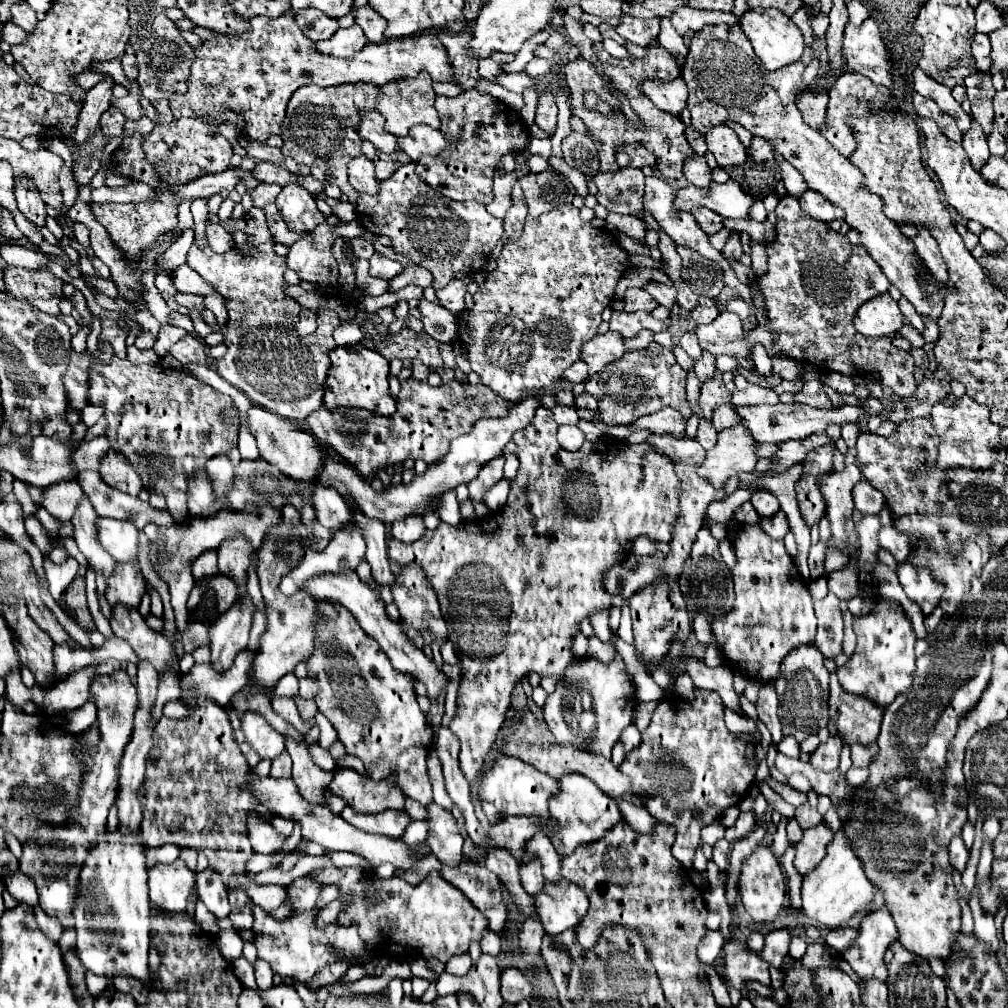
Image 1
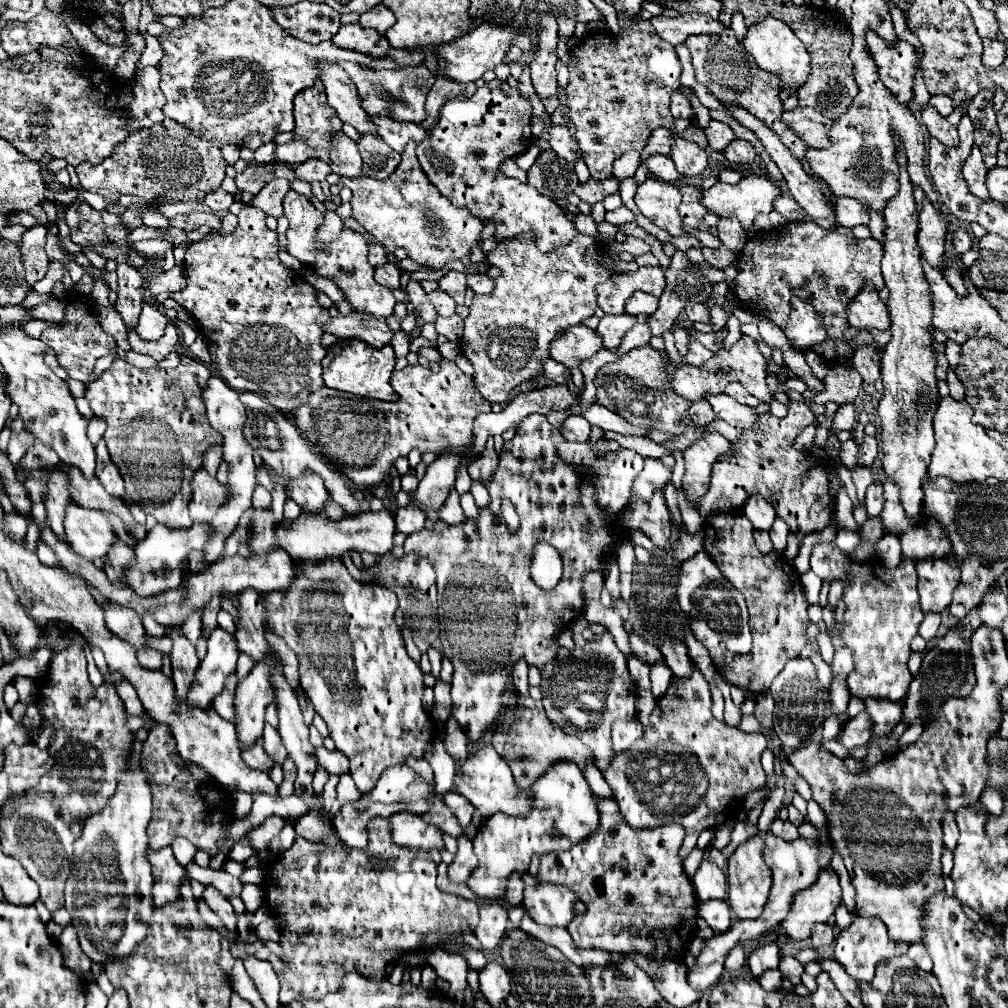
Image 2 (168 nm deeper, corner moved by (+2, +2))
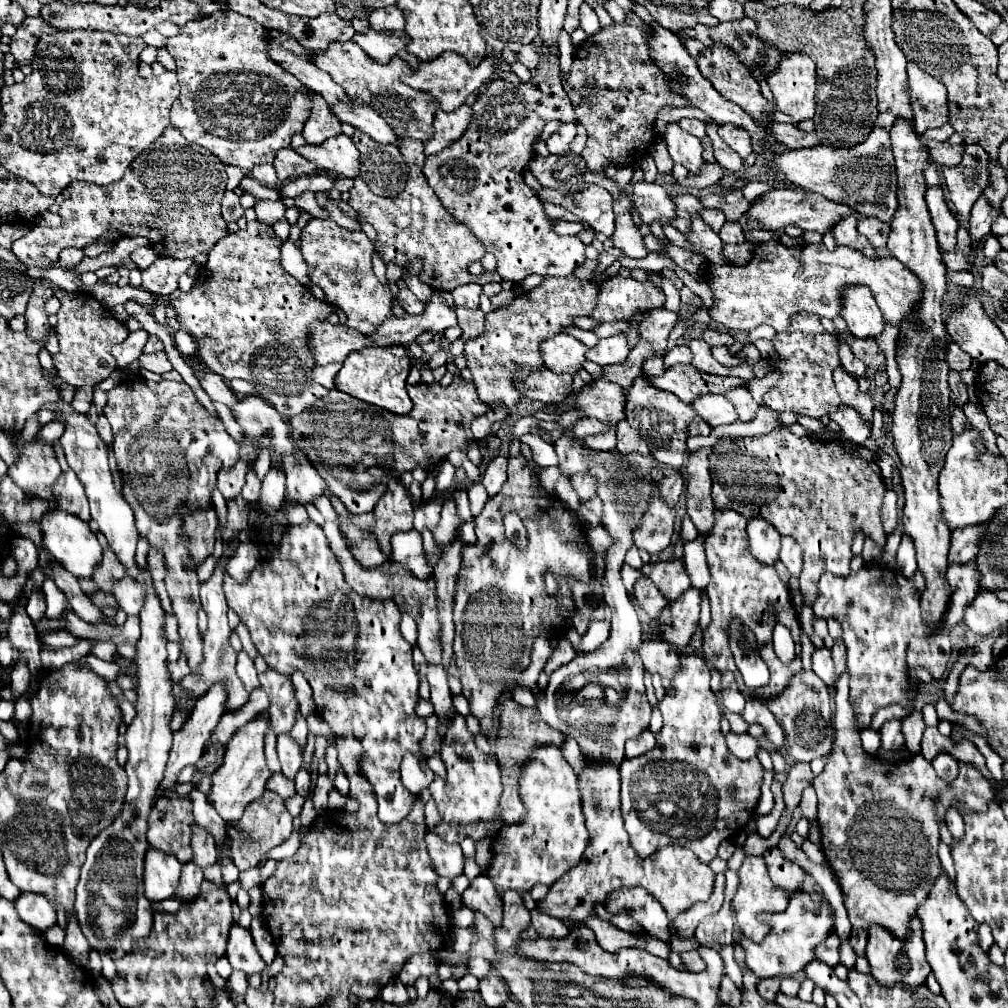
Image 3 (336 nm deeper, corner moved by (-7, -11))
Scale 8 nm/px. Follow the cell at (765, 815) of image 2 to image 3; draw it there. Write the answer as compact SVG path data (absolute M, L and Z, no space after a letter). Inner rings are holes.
M794 763L790 767L790 771L786 773L784 787L782 787L786 811L794 811L798 807L802 791L812 783L812 779L814 779L814 775L812 775L808 763Z

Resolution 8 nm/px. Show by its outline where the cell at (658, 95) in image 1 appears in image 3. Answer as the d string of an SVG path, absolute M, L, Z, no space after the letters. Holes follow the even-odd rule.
M680 119L678 125L680 125L684 131L688 131L688 133L700 137L700 139L706 135L706 123L700 121L700 119Z

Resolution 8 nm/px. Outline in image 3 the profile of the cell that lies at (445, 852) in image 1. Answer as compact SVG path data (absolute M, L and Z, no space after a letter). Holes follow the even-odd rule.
M478 875L476 879L470 881L470 887L462 893L462 903L464 903L464 907L472 907L472 909L484 913L496 927L500 925L502 901L488 875Z

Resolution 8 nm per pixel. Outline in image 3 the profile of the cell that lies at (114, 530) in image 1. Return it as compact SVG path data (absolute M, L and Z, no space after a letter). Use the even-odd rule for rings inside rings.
M54 509L46 513L40 521L44 533L44 547L54 555L54 559L72 575L76 577L94 577L100 561L102 561L102 547L96 539L96 533L88 527L86 521L74 517L72 513L62 513L62 509Z

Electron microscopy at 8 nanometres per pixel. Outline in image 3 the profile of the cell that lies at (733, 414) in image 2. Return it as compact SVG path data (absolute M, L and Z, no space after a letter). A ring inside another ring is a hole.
M704 395L704 397L698 397L694 401L694 409L712 427L730 425L730 423L738 421L738 413L736 413L734 405L724 395Z

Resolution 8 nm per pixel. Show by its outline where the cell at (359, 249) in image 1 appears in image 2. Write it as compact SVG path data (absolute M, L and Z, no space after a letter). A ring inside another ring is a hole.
M371 244L369 246L369 262L373 264L373 266L379 266L379 264L385 264L387 262L387 250L383 248L383 246L379 246L379 244Z

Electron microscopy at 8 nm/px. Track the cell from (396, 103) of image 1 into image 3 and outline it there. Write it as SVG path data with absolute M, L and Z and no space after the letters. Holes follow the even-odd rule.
M346 41L346 43L334 43L330 45L326 51L314 51L312 53L312 61L326 73L332 75L332 79L344 87L344 91L356 99L360 104L369 104L374 111L378 111L378 115L394 129L394 133L398 137L410 137L410 139L418 139L418 141L428 141L434 135L434 113L438 109L438 101L434 101L434 97L430 97L430 93L418 93L416 89L410 89L408 85L404 85L400 80L403 74L412 72L409 65L399 57L394 57L390 63L380 65L376 63L372 57L368 57L358 45L354 45L354 41Z

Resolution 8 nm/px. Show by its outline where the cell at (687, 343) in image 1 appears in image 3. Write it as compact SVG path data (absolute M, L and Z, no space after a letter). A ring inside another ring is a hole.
M676 345L676 347L672 347L664 355L664 363L666 363L666 367L672 367L672 365L690 365L692 357L690 357L688 345Z

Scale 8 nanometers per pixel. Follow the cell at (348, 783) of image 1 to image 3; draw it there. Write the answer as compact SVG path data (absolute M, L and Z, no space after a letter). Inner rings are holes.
M454 715L446 737L442 739L440 757L444 765L448 767L446 781L434 779L428 787L432 793L432 799L436 801L436 807L440 811L442 821L446 823L498 823L500 821L500 793L502 793L502 781L500 781L500 767L498 761L492 755L484 755L476 749L472 741L472 733L464 725L462 715Z

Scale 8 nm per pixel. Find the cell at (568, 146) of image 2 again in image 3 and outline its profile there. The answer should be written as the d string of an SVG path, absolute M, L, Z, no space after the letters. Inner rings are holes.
M564 123L564 125L560 125L560 129L546 139L548 151L554 153L554 155L566 153L566 151L570 149L570 143L574 141L574 135L576 135L576 125L574 125L574 123Z

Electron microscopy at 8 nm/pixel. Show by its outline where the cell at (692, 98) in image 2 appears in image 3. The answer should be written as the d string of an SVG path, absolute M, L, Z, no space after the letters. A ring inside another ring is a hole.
M664 139L659 140L655 145L652 156L659 175L664 176L672 170L674 163L668 153L667 145Z

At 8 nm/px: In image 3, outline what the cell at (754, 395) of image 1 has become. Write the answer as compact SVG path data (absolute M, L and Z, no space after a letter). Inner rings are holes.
M732 389L732 391L726 393L726 397L736 407L740 421L752 421L756 417L756 411L758 411L760 405L752 399L748 389Z

